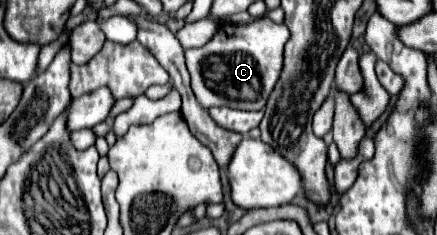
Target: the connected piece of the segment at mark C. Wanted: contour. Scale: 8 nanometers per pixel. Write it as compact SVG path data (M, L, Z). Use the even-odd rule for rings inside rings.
M258 18L244 26L222 24L212 40L184 52L192 76L192 90L204 108L228 106L236 110L262 110L282 70L282 52L288 42L288 28L270 18Z

